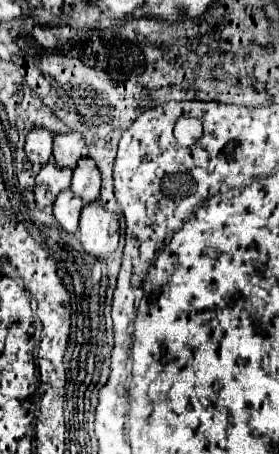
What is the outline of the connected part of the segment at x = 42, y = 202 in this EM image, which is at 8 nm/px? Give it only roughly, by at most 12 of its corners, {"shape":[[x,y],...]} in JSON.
{"shape":[[42,166],[36,176],[34,200],[50,210],[56,196],[70,188],[72,170]]}

